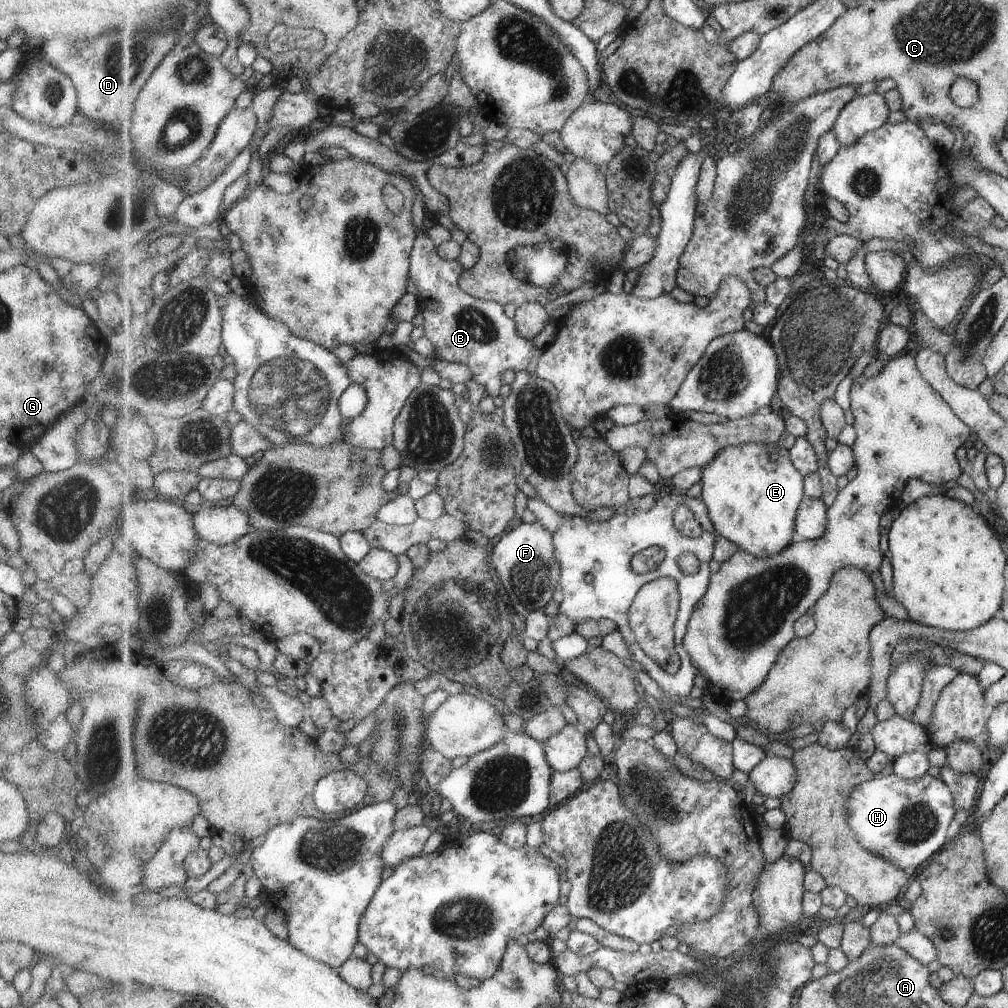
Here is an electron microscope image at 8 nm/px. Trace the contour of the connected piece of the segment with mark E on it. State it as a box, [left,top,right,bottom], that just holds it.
[701,441,806,557]

